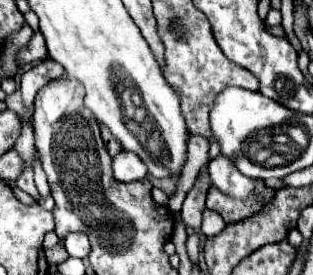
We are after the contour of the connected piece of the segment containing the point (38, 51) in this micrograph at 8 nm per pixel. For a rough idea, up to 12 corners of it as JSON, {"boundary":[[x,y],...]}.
{"boundary":[[34,32],[28,46],[16,54],[20,66],[46,56],[44,36]]}

